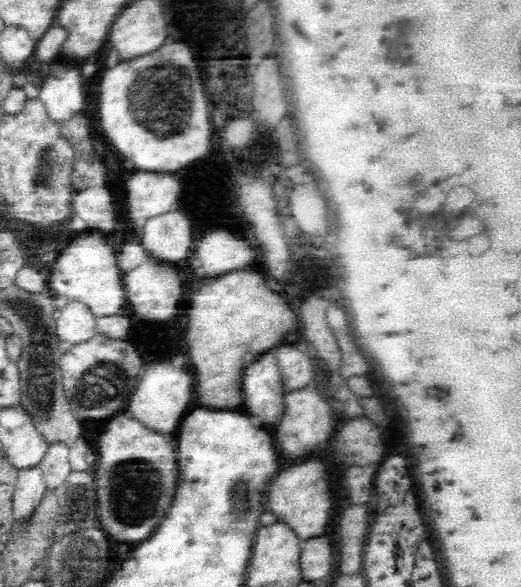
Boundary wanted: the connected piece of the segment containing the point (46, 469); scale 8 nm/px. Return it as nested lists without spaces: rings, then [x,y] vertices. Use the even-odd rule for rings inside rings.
[[[62,443],[49,445],[43,461],[38,465],[47,490],[54,490],[60,486],[71,473],[69,450]]]

